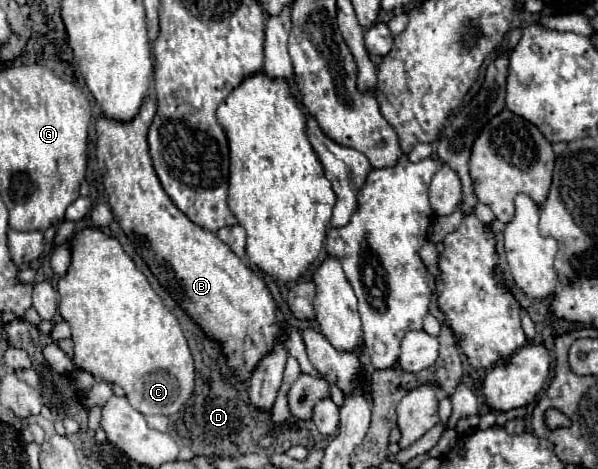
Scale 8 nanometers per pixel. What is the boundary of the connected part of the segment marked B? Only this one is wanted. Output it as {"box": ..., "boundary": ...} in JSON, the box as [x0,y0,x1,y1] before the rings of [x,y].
{"box":[96,99,282,379],"boundary":[[[144,99],[140,113],[132,121],[116,121],[104,115],[96,121],[96,157],[104,175],[110,209],[138,255],[148,263],[164,289],[174,295],[172,299],[188,311],[206,335],[222,343],[228,365],[236,369],[240,379],[248,379],[282,331],[274,299],[258,273],[250,271],[216,233],[194,225],[164,193],[146,143],[146,133],[154,115],[156,101]]]}

